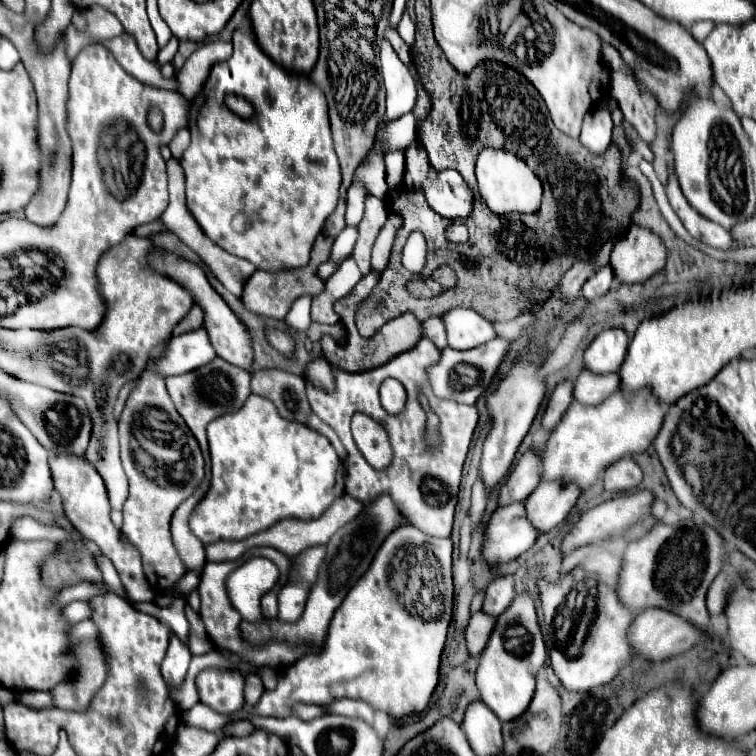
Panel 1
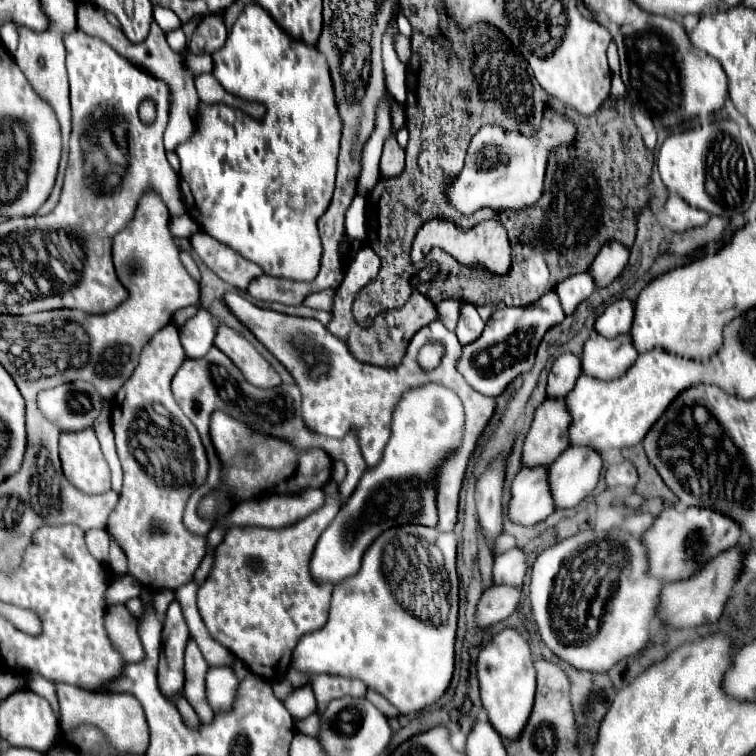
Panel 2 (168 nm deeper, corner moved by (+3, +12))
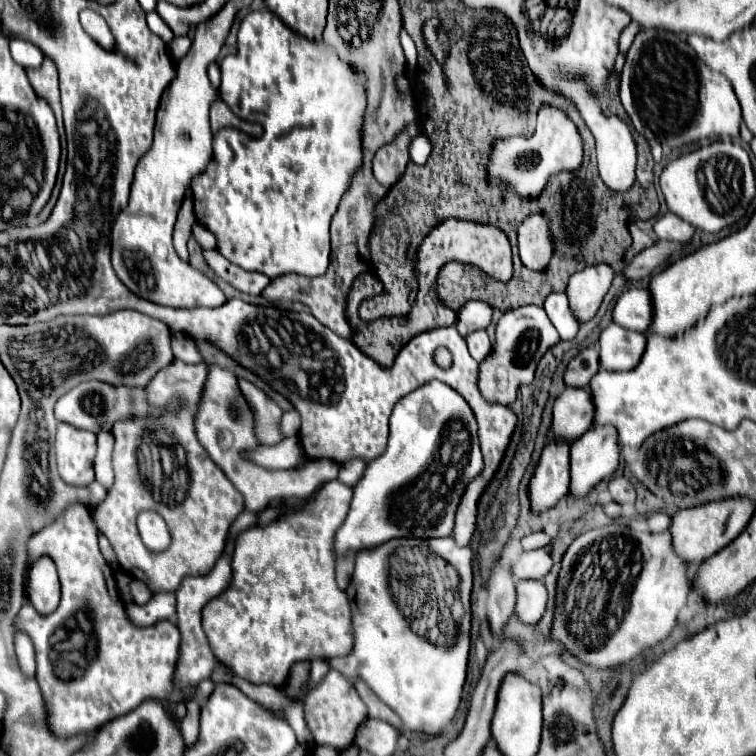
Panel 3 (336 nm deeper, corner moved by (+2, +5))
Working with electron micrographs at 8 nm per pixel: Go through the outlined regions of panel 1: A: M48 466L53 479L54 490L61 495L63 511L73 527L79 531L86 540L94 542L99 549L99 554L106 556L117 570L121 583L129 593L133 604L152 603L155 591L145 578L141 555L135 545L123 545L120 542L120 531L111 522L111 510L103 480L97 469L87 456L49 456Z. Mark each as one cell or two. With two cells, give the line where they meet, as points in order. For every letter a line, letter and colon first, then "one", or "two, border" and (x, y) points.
A: one

